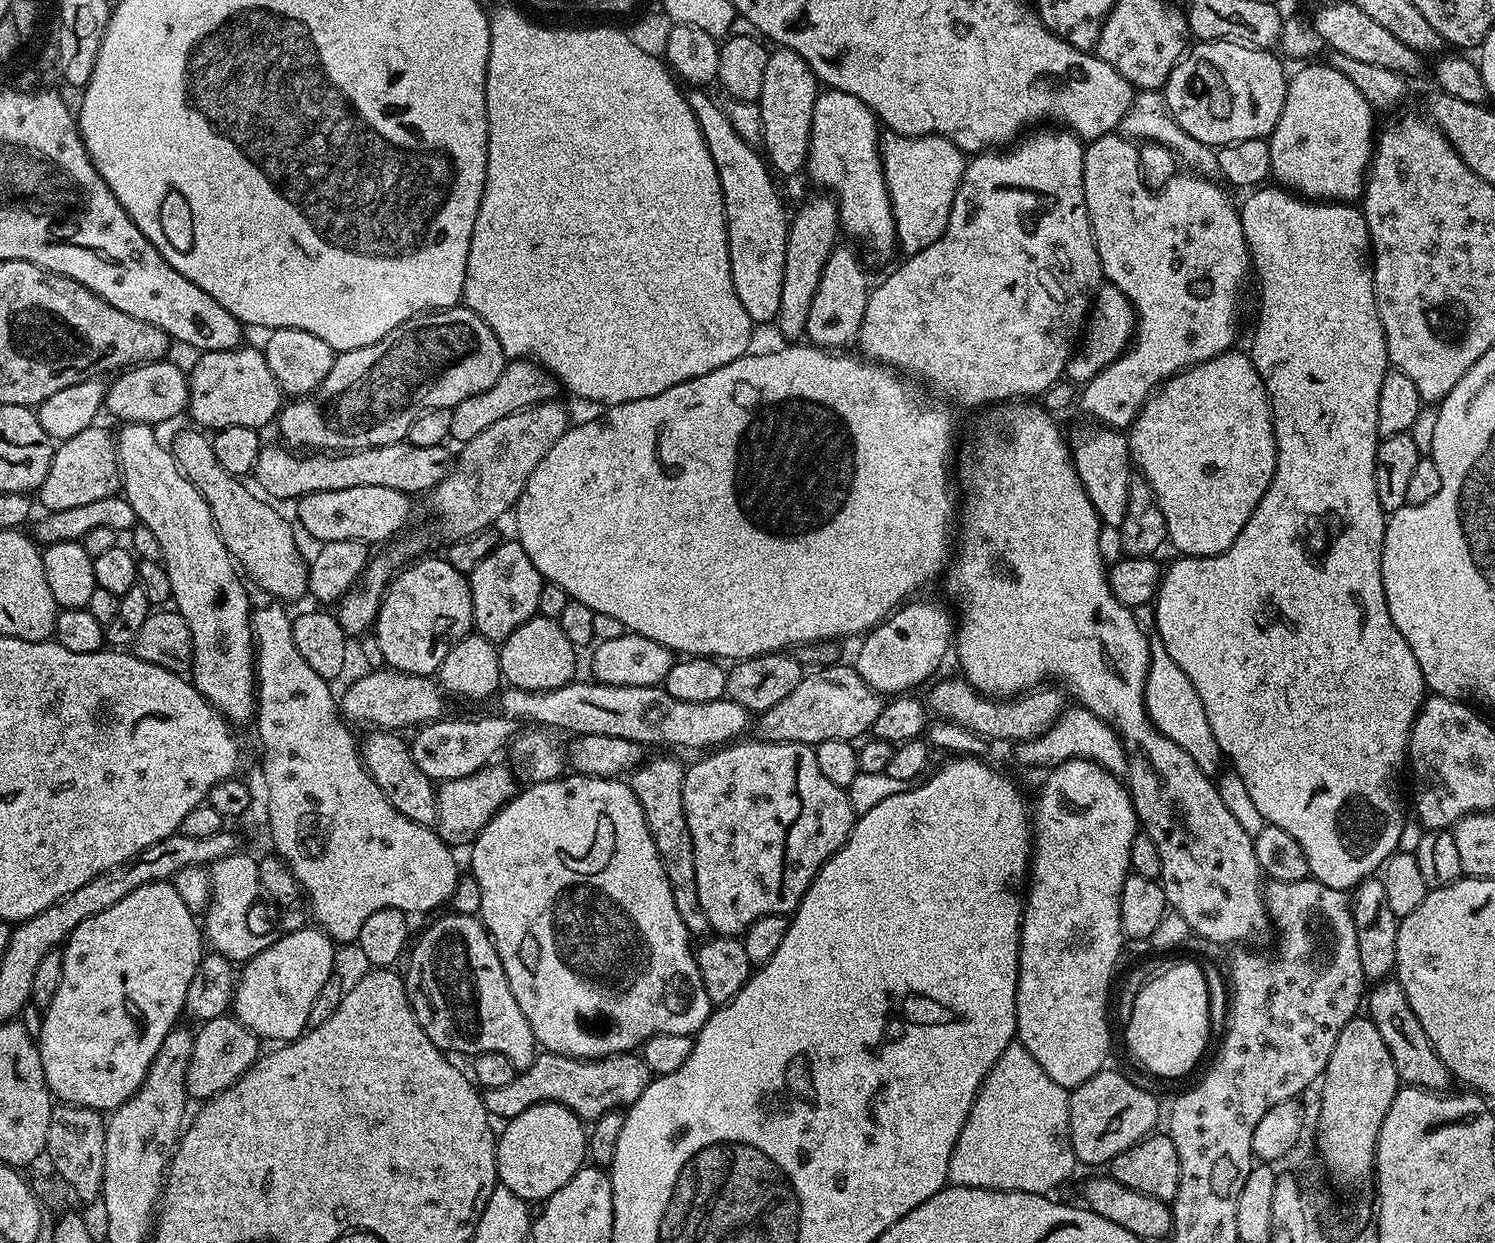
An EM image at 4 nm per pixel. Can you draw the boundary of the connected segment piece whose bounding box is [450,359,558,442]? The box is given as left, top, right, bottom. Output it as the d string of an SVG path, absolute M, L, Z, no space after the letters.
M514 360L505 363L502 370L502 378L477 396L466 398L466 402L459 404L452 409L450 418L450 437L453 441L463 442L470 438L478 438L486 426L494 426L501 418L506 418L523 408L529 408L531 404L539 404L546 400L557 399L558 381L543 364L538 364L534 360Z

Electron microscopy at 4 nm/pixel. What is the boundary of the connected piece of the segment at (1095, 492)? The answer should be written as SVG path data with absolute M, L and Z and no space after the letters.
M1092 426L1080 436L1080 441L1071 447L1072 463L1082 482L1085 494L1090 498L1094 510L1100 515L1101 525L1119 529L1126 518L1126 502L1130 498L1130 478L1134 475L1132 452L1128 448L1128 437L1123 431L1107 426Z

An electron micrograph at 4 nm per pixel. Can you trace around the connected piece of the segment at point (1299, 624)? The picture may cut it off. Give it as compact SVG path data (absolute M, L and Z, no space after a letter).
M1260 186L1255 190L1249 191L1245 195L1248 197L1245 198L1244 205L1241 203L1238 211L1242 222L1242 234L1246 234L1246 246L1252 256L1251 267L1254 269L1254 276L1260 279L1260 317L1256 320L1256 333L1252 336L1250 355L1258 374L1264 379L1264 385L1268 391L1268 401L1272 404L1272 421L1274 422L1274 434L1276 435L1276 469L1274 470L1274 478L1270 482L1266 494L1262 494L1262 502L1258 502L1254 514L1250 514L1246 526L1242 526L1238 538L1234 538L1234 542L1226 551L1219 552L1213 556L1181 555L1176 558L1180 560L1174 561L1169 568L1165 567L1163 569L1160 587L1154 599L1156 610L1156 627L1154 630L1162 638L1163 645L1166 646L1166 652L1174 658L1174 662L1178 662L1178 666L1182 666L1182 670L1186 670L1186 678L1190 678L1190 682L1194 682L1194 690L1198 690L1198 698L1202 698L1202 706L1206 706L1206 718L1210 718L1210 730L1214 730L1214 738L1218 742L1220 751L1226 757L1227 763L1228 760L1232 763L1229 765L1240 775L1242 782L1246 782L1246 790L1250 793L1254 806L1258 806L1258 814L1262 814L1265 822L1286 831L1287 834L1290 834L1290 837L1294 838L1295 842L1298 842L1303 854L1306 856L1311 879L1322 882L1339 892L1348 892L1355 889L1356 885L1361 884L1363 880L1369 879L1375 873L1372 871L1375 868L1377 871L1384 861L1401 847L1400 835L1404 832L1404 804L1400 801L1400 767L1405 767L1412 727L1416 721L1416 716L1420 713L1420 705L1426 699L1426 685L1422 670L1418 666L1418 658L1414 658L1414 650L1410 650L1410 642L1406 642L1406 638L1402 638L1398 626L1394 626L1394 618L1390 618L1390 610L1386 606L1386 594L1382 586L1382 566L1380 563L1382 562L1382 550L1384 549L1386 513L1378 502L1378 486L1374 478L1374 470L1376 469L1376 445L1378 443L1378 433L1376 431L1378 426L1378 394L1382 390L1382 378L1390 371L1388 347L1382 330L1382 322L1378 318L1378 306L1376 305L1374 282L1372 281L1373 265L1370 263L1368 253L1370 241L1363 211L1348 202L1305 200L1303 196L1293 194L1287 188L1279 186L1268 187Z

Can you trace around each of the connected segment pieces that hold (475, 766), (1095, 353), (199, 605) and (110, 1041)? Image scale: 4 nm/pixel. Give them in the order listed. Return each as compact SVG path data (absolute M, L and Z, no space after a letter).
M503 714L495 715L484 716L481 720L448 720L449 718L441 718L432 721L430 724L417 727L414 732L416 737L410 740L410 747L414 762L418 762L418 770L422 770L422 774L429 776L433 782L443 782L454 778L466 778L480 768L489 767L499 757L496 755L503 748L505 751L518 735L517 721L511 720Z
M1101 283L1085 319L1077 350L1068 360L1065 377L1078 382L1077 385L1080 386L1091 381L1101 369L1108 367L1117 357L1123 355L1135 335L1135 324L1135 308L1125 295L1113 284Z
M125 423L124 428L115 437L116 456L120 459L120 483L122 485L122 495L125 500L130 502L130 506L134 510L137 521L145 524L150 530L150 534L154 534L154 538L158 538L158 546L160 547L160 560L164 565L166 574L170 574L170 590L172 591L171 603L174 605L175 611L182 614L182 618L186 618L186 626L190 626L190 638L192 639L192 671L190 679L195 684L197 690L208 699L208 703L213 704L220 715L229 722L235 720L251 721L254 716L256 707L256 653L254 651L254 641L252 638L252 613L254 608L250 603L249 589L244 589L245 581L242 579L241 573L238 571L237 565L234 563L232 556L228 553L228 548L222 542L222 538L216 529L214 518L210 514L210 506L206 502L206 498L194 485L180 473L180 468L176 464L175 458L172 457L171 451L162 441L156 437L157 429L151 424L130 424Z
M170 882L138 886L138 890L134 890L134 894L126 894L126 898L122 898L122 902L114 902L114 906L110 906L110 910L102 910L102 914L94 914L90 918L86 918L86 922L79 924L69 934L62 948L64 958L62 982L59 983L58 992L54 994L53 1001L42 1012L41 1034L38 1037L42 1070L46 1074L48 1088L61 1105L95 1109L101 1114L108 1114L118 1106L122 1106L122 1102L126 1102L135 1094L138 1086L142 1086L166 1034L170 1034L177 1027L176 1019L179 1016L181 1018L184 1012L184 1000L187 998L190 980L194 978L195 972L199 968L205 948L202 928L197 917L186 906L186 902L182 902L182 898L178 898L178 890L174 890L174 886Z

